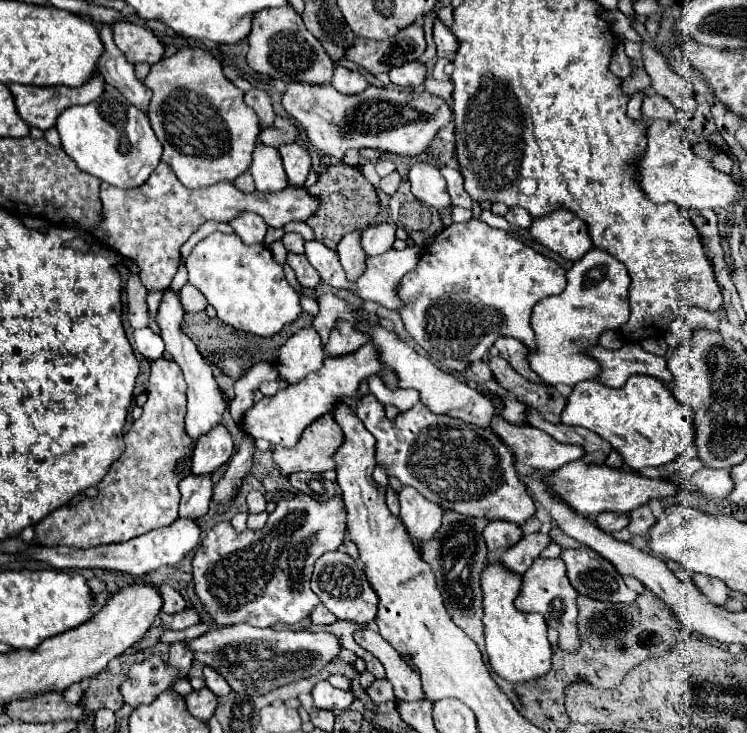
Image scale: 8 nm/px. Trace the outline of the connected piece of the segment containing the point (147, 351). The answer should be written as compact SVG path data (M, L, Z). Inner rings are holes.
M138 328L134 330L134 340L136 340L136 350L142 358L146 360L156 360L162 358L164 354L164 340L154 334L150 328Z

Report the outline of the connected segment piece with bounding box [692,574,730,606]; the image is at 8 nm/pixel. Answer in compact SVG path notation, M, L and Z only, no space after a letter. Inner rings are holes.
M694 574L692 580L700 588L700 592L704 592L704 596L708 596L708 600L712 600L712 604L724 606L726 600L730 598L730 590L726 588L726 584L716 578L708 578L704 574Z

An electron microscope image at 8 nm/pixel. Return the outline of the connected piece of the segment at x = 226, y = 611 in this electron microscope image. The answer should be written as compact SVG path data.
M298 494L294 496L292 500L280 500L276 504L276 510L268 516L268 522L260 528L260 530L250 530L246 528L244 532L236 532L234 526L230 522L218 522L208 534L206 538L202 540L202 546L196 550L196 556L194 556L194 584L196 584L196 594L198 598L202 600L202 604L206 606L206 610L210 612L210 616L216 620L216 624L220 626L228 626L228 624L240 624L240 622L248 622L252 626L260 626L260 628L266 628L266 626L274 626L278 622L284 622L284 624L296 624L300 622L302 618L308 618L312 608L316 608L316 604L320 602L316 598L316 594L310 590L310 576L312 576L312 568L314 568L314 562L328 550L336 550L342 542L344 542L344 536L346 536L346 510L344 510L344 500L340 496L332 496L330 500L326 502L318 502L314 498L310 498L308 494Z

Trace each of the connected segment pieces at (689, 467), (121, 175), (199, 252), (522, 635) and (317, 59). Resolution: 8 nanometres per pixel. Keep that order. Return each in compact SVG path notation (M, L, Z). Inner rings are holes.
M644 374L630 376L626 380L626 384L616 390L604 388L604 384L596 384L594 380L584 380L574 386L574 390L566 402L566 408L562 412L562 422L568 426L582 426L592 432L598 432L604 440L608 440L612 444L614 450L618 450L622 454L624 464L630 466L632 470L640 470L647 466L661 468L668 462L675 463L681 457L683 461L680 462L682 463L677 466L673 464L673 468L679 472L678 478L692 484L692 480L688 480L688 476L694 474L698 470L698 466L702 464L695 444L694 414L688 408L688 404L680 404L670 390L672 390L672 382L664 384L664 382L660 382L652 376L644 376Z
M108 90L102 98L90 104L64 110L56 122L56 130L60 132L64 150L82 172L118 188L128 190L142 186L160 164L162 144L154 136L148 116L116 90Z
M214 232L214 234L206 236L204 240L200 240L186 260L186 270L188 270L188 282L206 296L208 304L216 310L216 316L236 330L268 338L268 336L274 336L276 332L280 332L286 324L292 324L302 312L300 294L294 292L294 288L286 282L284 270L282 270L282 266L278 266L274 262L272 252L262 244L246 246L240 240L240 236L234 232L232 234Z
M486 562L480 574L480 588L484 592L482 608L484 608L484 638L486 638L486 652L490 658L492 668L498 676L524 682L536 680L548 672L550 666L550 642L548 642L548 626L540 614L534 612L520 612L514 606L516 596L520 594L522 576L508 570L502 562Z
M268 8L268 12L258 12L256 20L252 22L252 36L248 36L248 66L258 72L264 74L272 80L282 80L282 82L306 82L306 84L330 84L332 82L332 74L334 74L334 62L330 60L330 56L326 54L326 50L322 48L322 44L306 30L302 18L294 12L294 8Z

